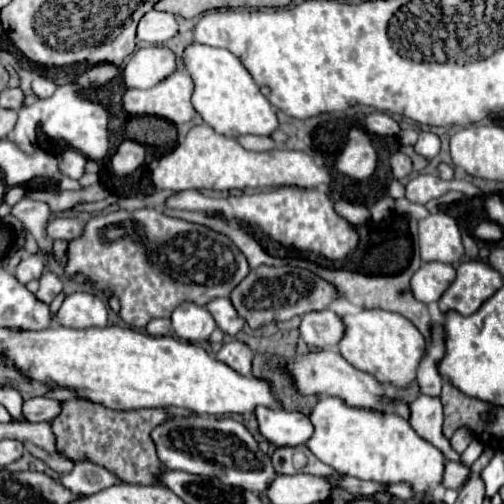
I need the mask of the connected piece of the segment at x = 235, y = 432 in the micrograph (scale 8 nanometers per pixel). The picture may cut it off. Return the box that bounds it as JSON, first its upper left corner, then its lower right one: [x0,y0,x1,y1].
[151,416,275,494]

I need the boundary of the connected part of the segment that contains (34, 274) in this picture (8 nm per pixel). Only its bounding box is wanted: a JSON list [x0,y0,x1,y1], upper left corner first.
[15,254,43,284]

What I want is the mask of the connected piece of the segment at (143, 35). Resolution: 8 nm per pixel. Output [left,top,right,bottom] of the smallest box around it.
[137,10,177,44]

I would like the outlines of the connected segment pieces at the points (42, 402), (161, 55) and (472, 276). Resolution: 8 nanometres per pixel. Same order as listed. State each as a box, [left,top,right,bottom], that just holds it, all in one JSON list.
[[23,398,61,422],[123,46,175,88],[439,260,503,316]]

